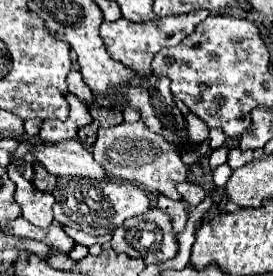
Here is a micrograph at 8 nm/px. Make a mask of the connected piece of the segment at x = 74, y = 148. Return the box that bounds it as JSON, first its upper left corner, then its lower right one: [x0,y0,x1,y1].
[34,141,110,181]

